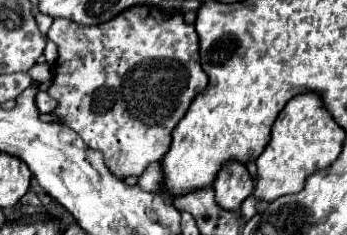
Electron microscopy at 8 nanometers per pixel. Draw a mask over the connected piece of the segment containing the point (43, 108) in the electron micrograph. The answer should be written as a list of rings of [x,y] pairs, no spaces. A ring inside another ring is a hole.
[[[39,91],[39,93],[37,93],[35,103],[37,103],[37,109],[39,109],[41,113],[49,113],[49,111],[53,111],[55,105],[57,105],[45,91]]]

